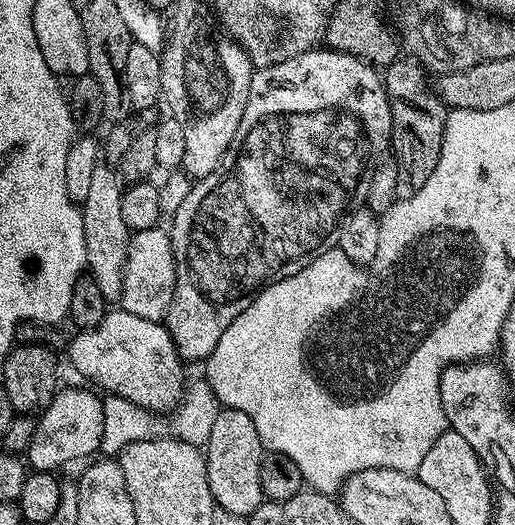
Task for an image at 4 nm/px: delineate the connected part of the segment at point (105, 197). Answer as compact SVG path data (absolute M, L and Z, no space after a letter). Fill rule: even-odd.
M98 164L94 168L94 177L90 179L90 188L86 191L86 200L82 203L84 216L84 235L86 236L87 269L102 291L105 303L116 304L120 301L124 265L128 251L130 232L126 220L122 220L122 179L111 165Z

